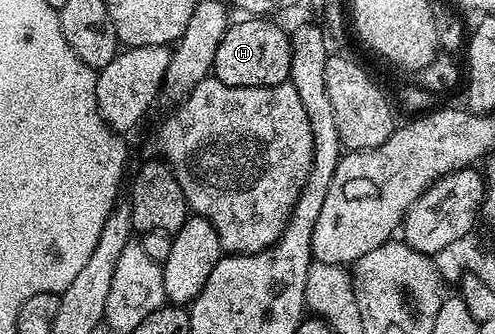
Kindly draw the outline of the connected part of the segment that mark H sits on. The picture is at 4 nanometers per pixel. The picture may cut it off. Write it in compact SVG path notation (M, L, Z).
M250 17L238 20L227 28L224 39L220 39L220 47L216 47L212 76L220 79L220 83L228 83L232 87L272 87L287 84L292 67L290 33L273 25L270 19Z

